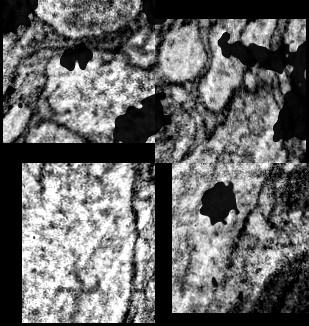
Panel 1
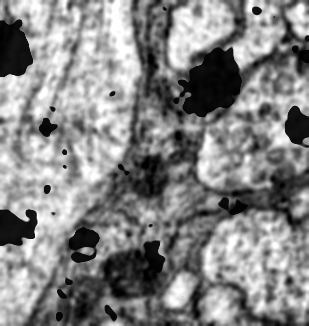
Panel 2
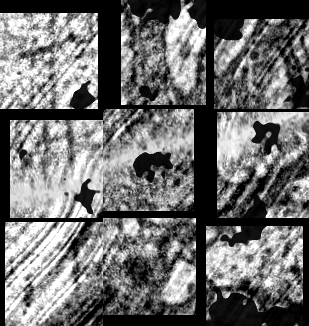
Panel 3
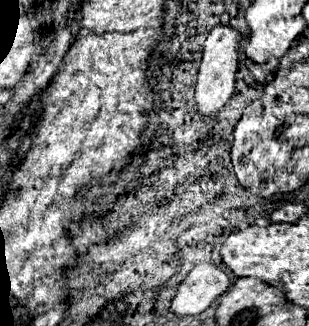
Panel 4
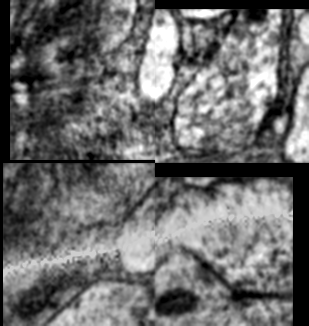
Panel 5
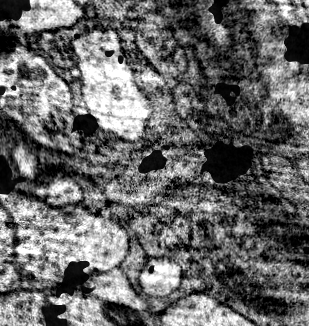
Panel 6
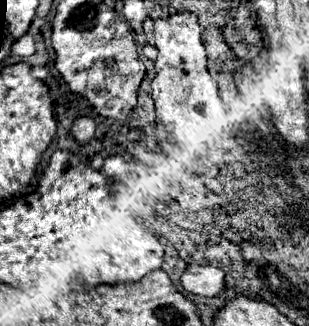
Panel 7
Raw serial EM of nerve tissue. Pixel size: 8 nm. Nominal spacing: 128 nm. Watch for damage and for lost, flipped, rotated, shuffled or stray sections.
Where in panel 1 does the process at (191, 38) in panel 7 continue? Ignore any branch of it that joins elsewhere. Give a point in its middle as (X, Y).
(183, 56)

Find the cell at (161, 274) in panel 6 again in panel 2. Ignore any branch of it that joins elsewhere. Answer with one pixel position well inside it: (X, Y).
(177, 297)

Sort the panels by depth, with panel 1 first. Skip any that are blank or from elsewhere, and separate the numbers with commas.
1, 2, 3, 4, 5, 6, 7

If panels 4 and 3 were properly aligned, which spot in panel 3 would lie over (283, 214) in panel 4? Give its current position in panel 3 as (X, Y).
(278, 193)

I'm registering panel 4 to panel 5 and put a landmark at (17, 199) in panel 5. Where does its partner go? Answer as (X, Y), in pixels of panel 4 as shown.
(65, 242)

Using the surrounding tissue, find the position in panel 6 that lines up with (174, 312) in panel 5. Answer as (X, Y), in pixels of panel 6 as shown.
(109, 322)

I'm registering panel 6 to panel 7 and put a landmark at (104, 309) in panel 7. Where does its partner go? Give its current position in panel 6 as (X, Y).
(73, 304)

